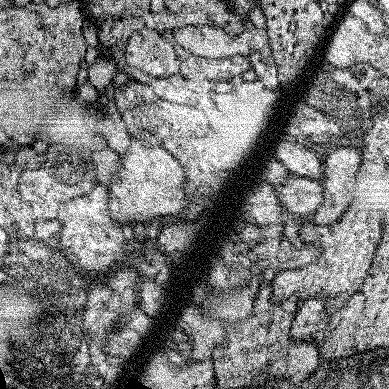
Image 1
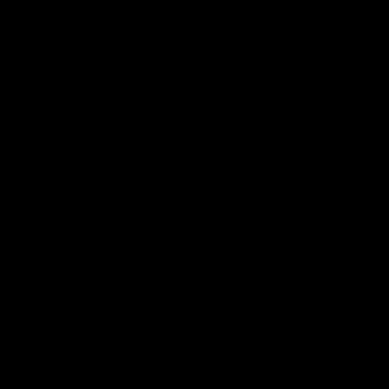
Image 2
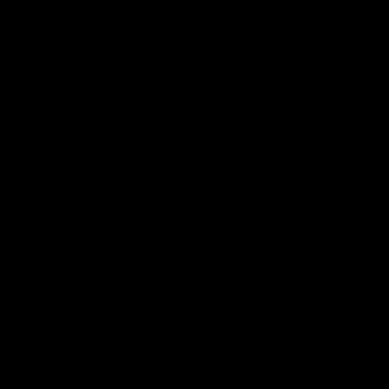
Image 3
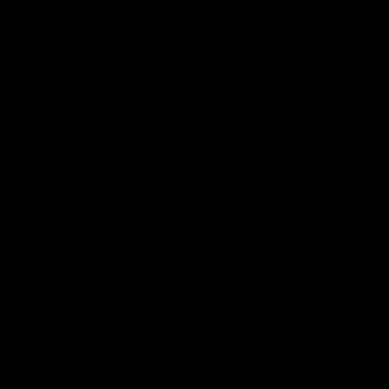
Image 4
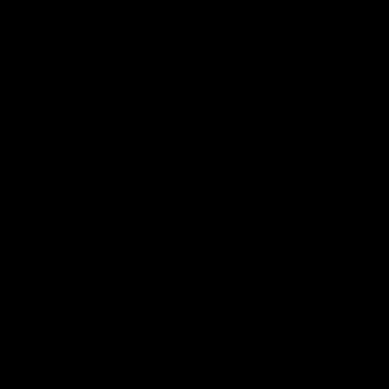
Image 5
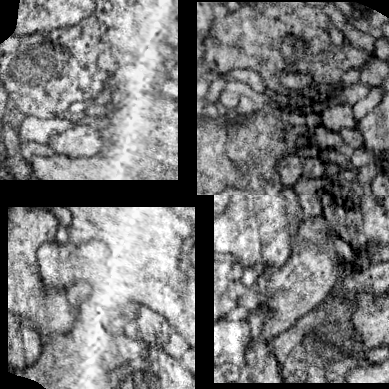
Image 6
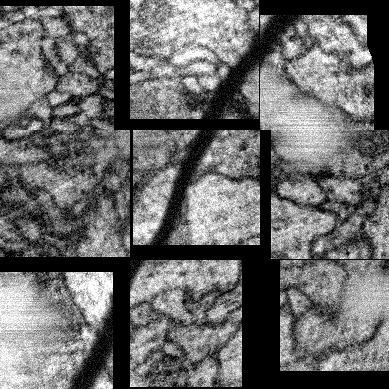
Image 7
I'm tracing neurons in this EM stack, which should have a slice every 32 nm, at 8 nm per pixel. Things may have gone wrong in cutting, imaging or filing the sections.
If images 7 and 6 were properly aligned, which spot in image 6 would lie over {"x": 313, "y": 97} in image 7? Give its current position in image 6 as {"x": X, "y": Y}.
{"x": 62, "y": 29}

